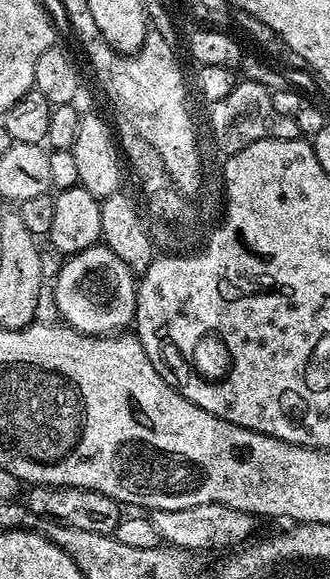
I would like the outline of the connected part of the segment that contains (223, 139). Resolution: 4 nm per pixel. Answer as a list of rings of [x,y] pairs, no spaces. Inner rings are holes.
[[[240,79],[224,99],[211,102],[212,137],[224,155],[231,155],[266,139],[294,139],[301,136],[295,117],[282,115],[274,107],[272,90],[262,83]]]

